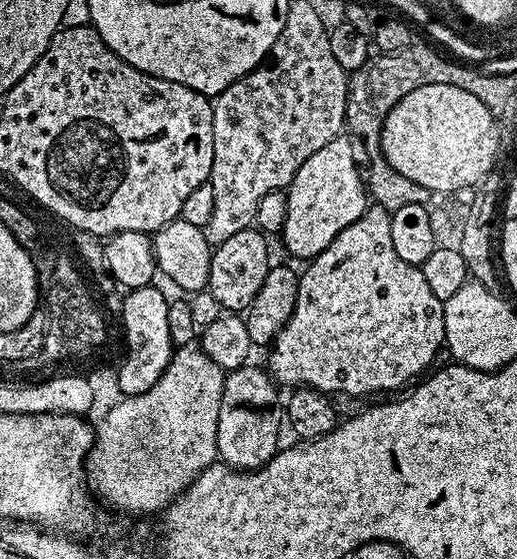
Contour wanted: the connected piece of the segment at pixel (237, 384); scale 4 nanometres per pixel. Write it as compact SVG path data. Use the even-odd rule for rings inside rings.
M244 365L226 372L219 392L215 449L218 458L237 471L253 471L256 467L264 467L281 447L280 388L264 368L263 372L261 368L251 366Z

